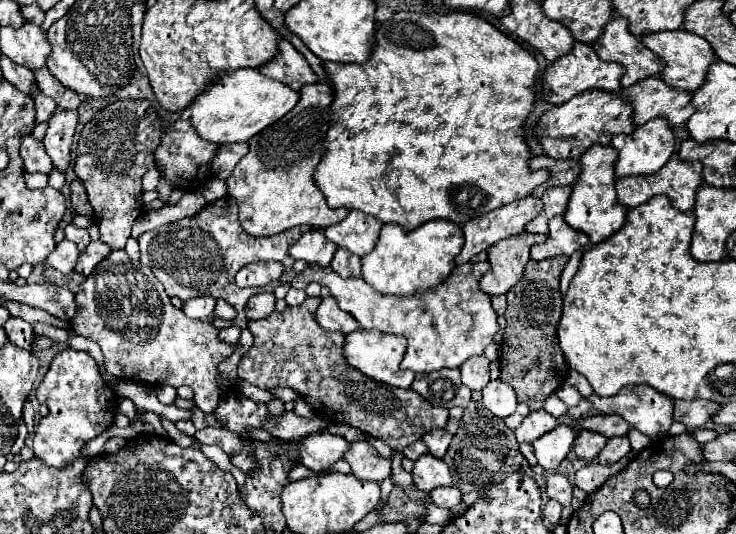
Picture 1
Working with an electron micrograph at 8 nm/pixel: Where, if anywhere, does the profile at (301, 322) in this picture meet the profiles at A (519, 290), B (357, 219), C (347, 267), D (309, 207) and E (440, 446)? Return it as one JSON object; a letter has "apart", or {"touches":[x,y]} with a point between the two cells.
{"A":"apart","B":"apart","C":"apart","D":"apart","E":{"touches":[431,430]}}

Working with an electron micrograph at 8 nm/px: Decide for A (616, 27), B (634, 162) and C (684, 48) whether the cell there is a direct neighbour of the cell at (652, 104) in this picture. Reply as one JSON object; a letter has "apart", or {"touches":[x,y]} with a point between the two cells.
{"A":{"touches":[641,79]},"B":{"touches":[656,117]},"C":{"touches":[674,87]}}

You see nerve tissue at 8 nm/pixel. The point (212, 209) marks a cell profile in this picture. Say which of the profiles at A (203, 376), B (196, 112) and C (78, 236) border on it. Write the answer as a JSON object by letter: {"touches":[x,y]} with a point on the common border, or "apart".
{"A":{"touches":[156,277]},"B":"apart","C":"apart"}

